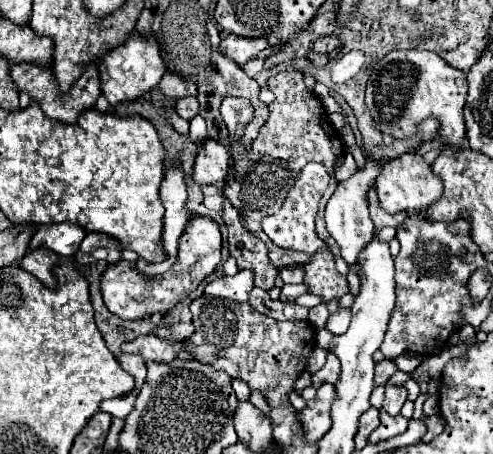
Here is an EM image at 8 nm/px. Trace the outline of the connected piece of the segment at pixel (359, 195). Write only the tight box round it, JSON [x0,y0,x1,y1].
[325,138,419,264]

